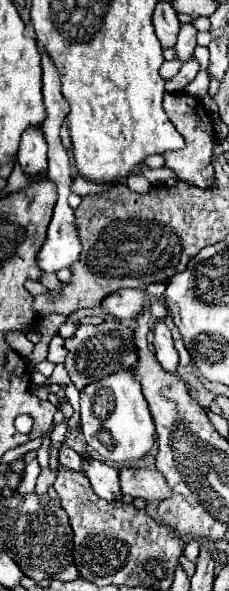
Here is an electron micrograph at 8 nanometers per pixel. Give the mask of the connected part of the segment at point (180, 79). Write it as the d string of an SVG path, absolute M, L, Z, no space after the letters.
M191 57L191 59L187 59L185 63L183 63L183 67L181 67L181 71L171 79L171 81L167 81L165 83L165 89L167 91L171 91L171 93L177 93L177 91L183 91L193 79L195 79L195 75L199 73L199 63L197 63L197 59L195 57Z

